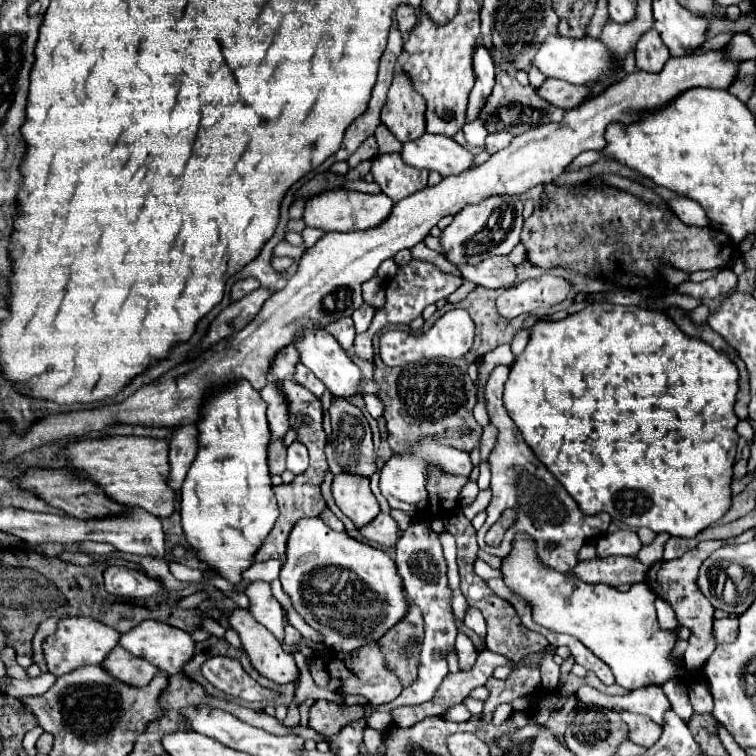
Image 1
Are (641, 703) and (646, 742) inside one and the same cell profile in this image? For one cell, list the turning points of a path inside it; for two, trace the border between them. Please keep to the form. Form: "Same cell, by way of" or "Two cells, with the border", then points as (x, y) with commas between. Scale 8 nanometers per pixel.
Two cells, with the border (620, 713), (627, 711), (635, 714), (642, 714), (643, 716), (648, 716), (652, 720), (652, 723), (658, 724), (660, 727), (662, 727)

